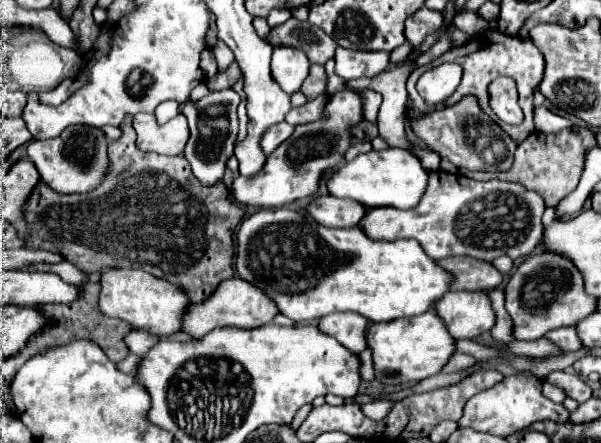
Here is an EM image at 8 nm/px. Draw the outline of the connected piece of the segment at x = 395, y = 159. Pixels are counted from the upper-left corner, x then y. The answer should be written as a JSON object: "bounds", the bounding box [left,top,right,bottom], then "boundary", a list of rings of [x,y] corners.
{"bounds":[326,149,428,209],"boundary":[[[382,149],[358,155],[352,161],[344,161],[332,173],[326,175],[328,193],[342,199],[354,199],[368,207],[396,207],[412,209],[418,205],[426,189],[428,173],[420,165],[420,159],[404,149]]]}

